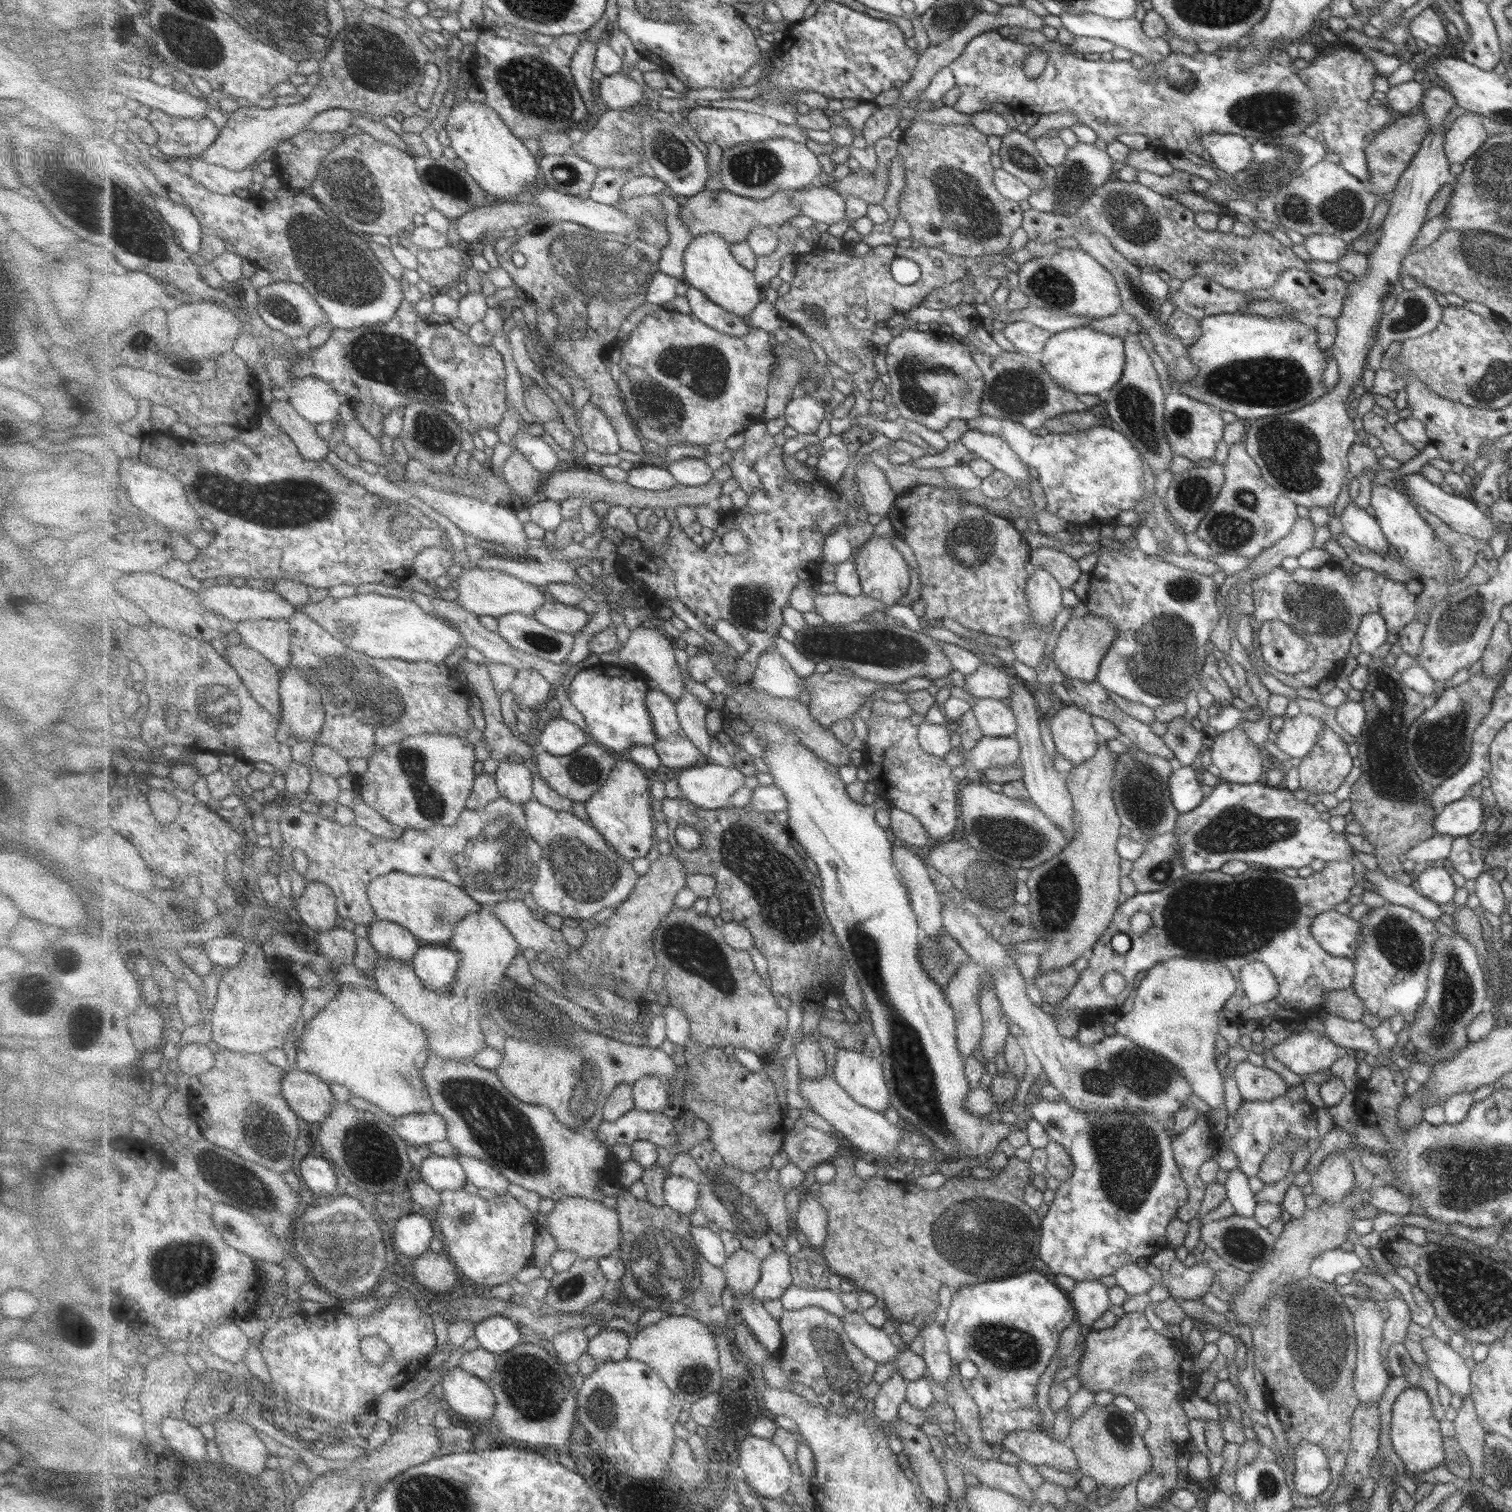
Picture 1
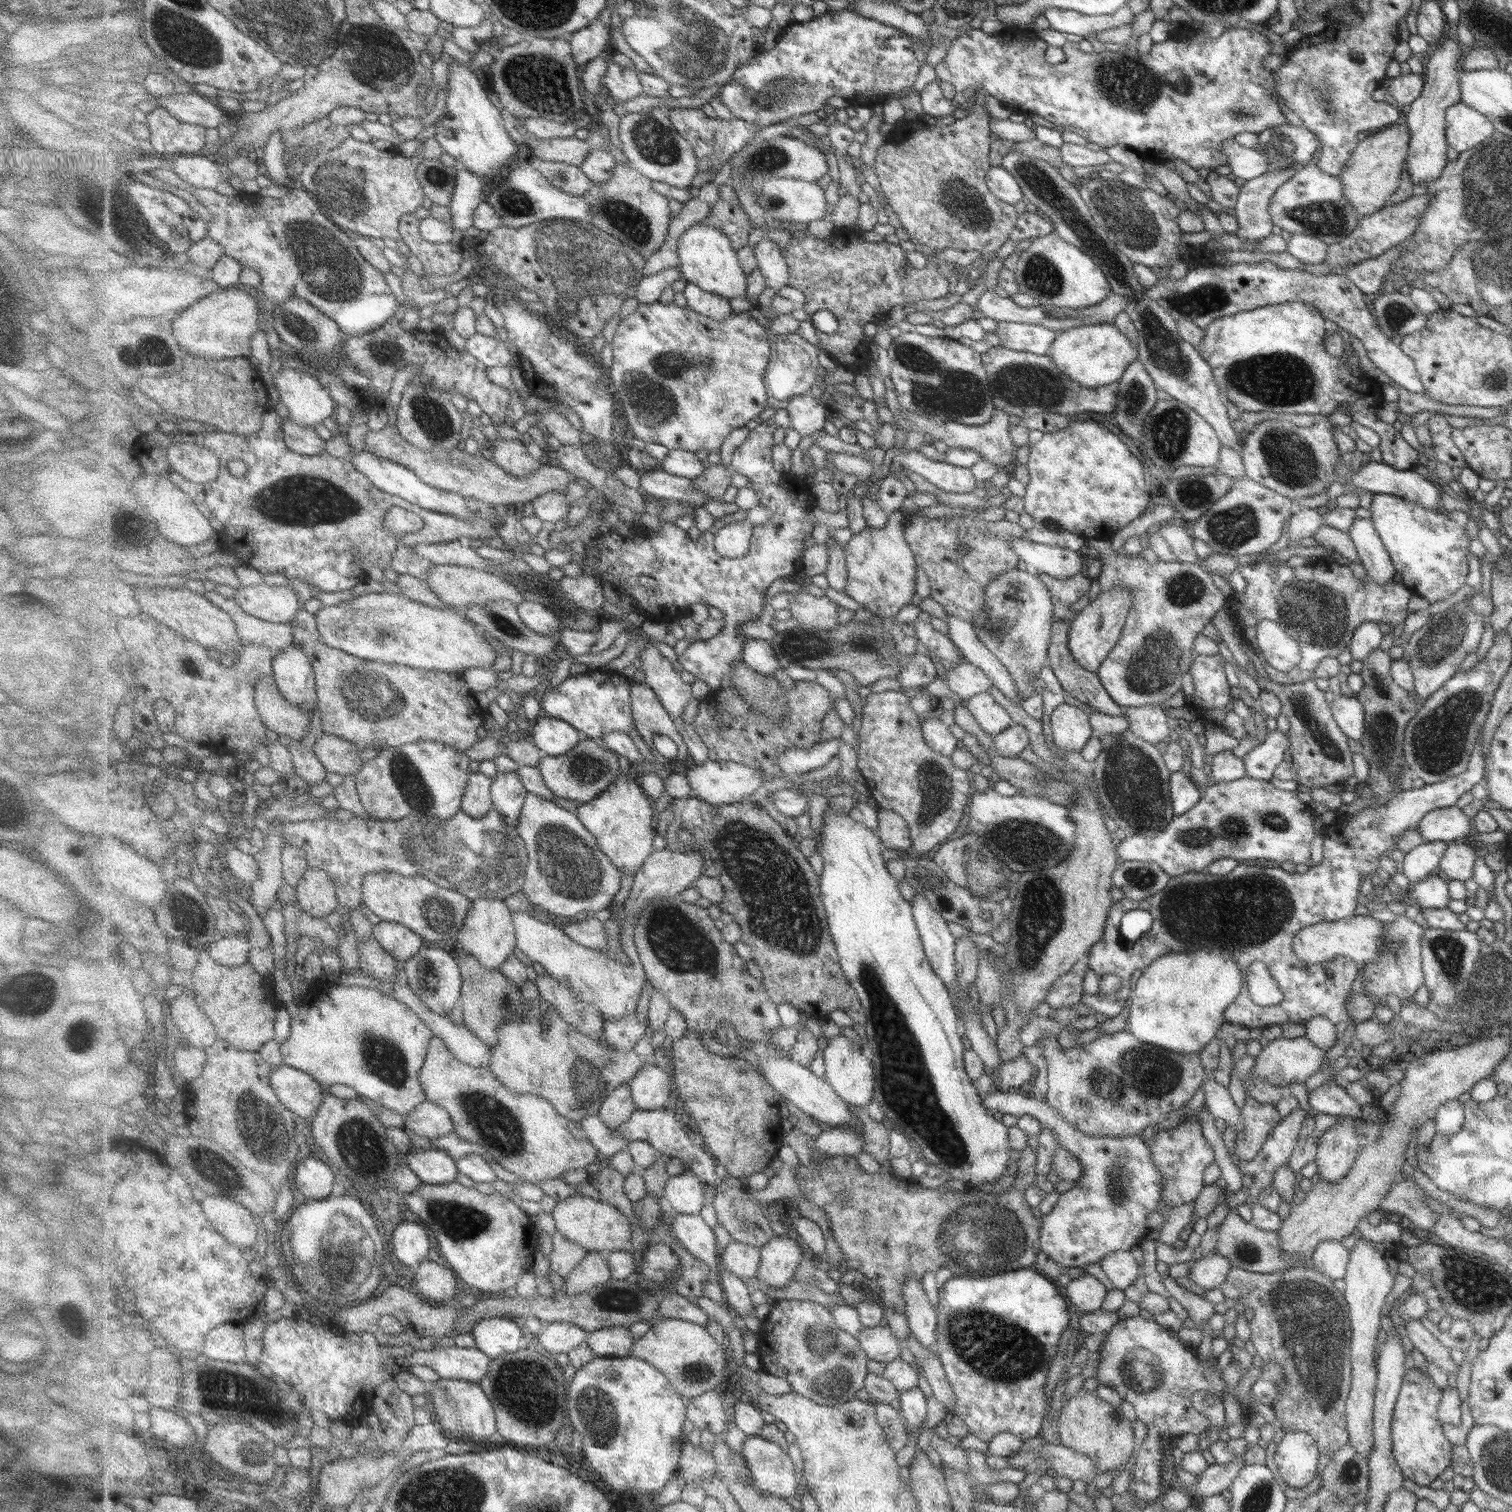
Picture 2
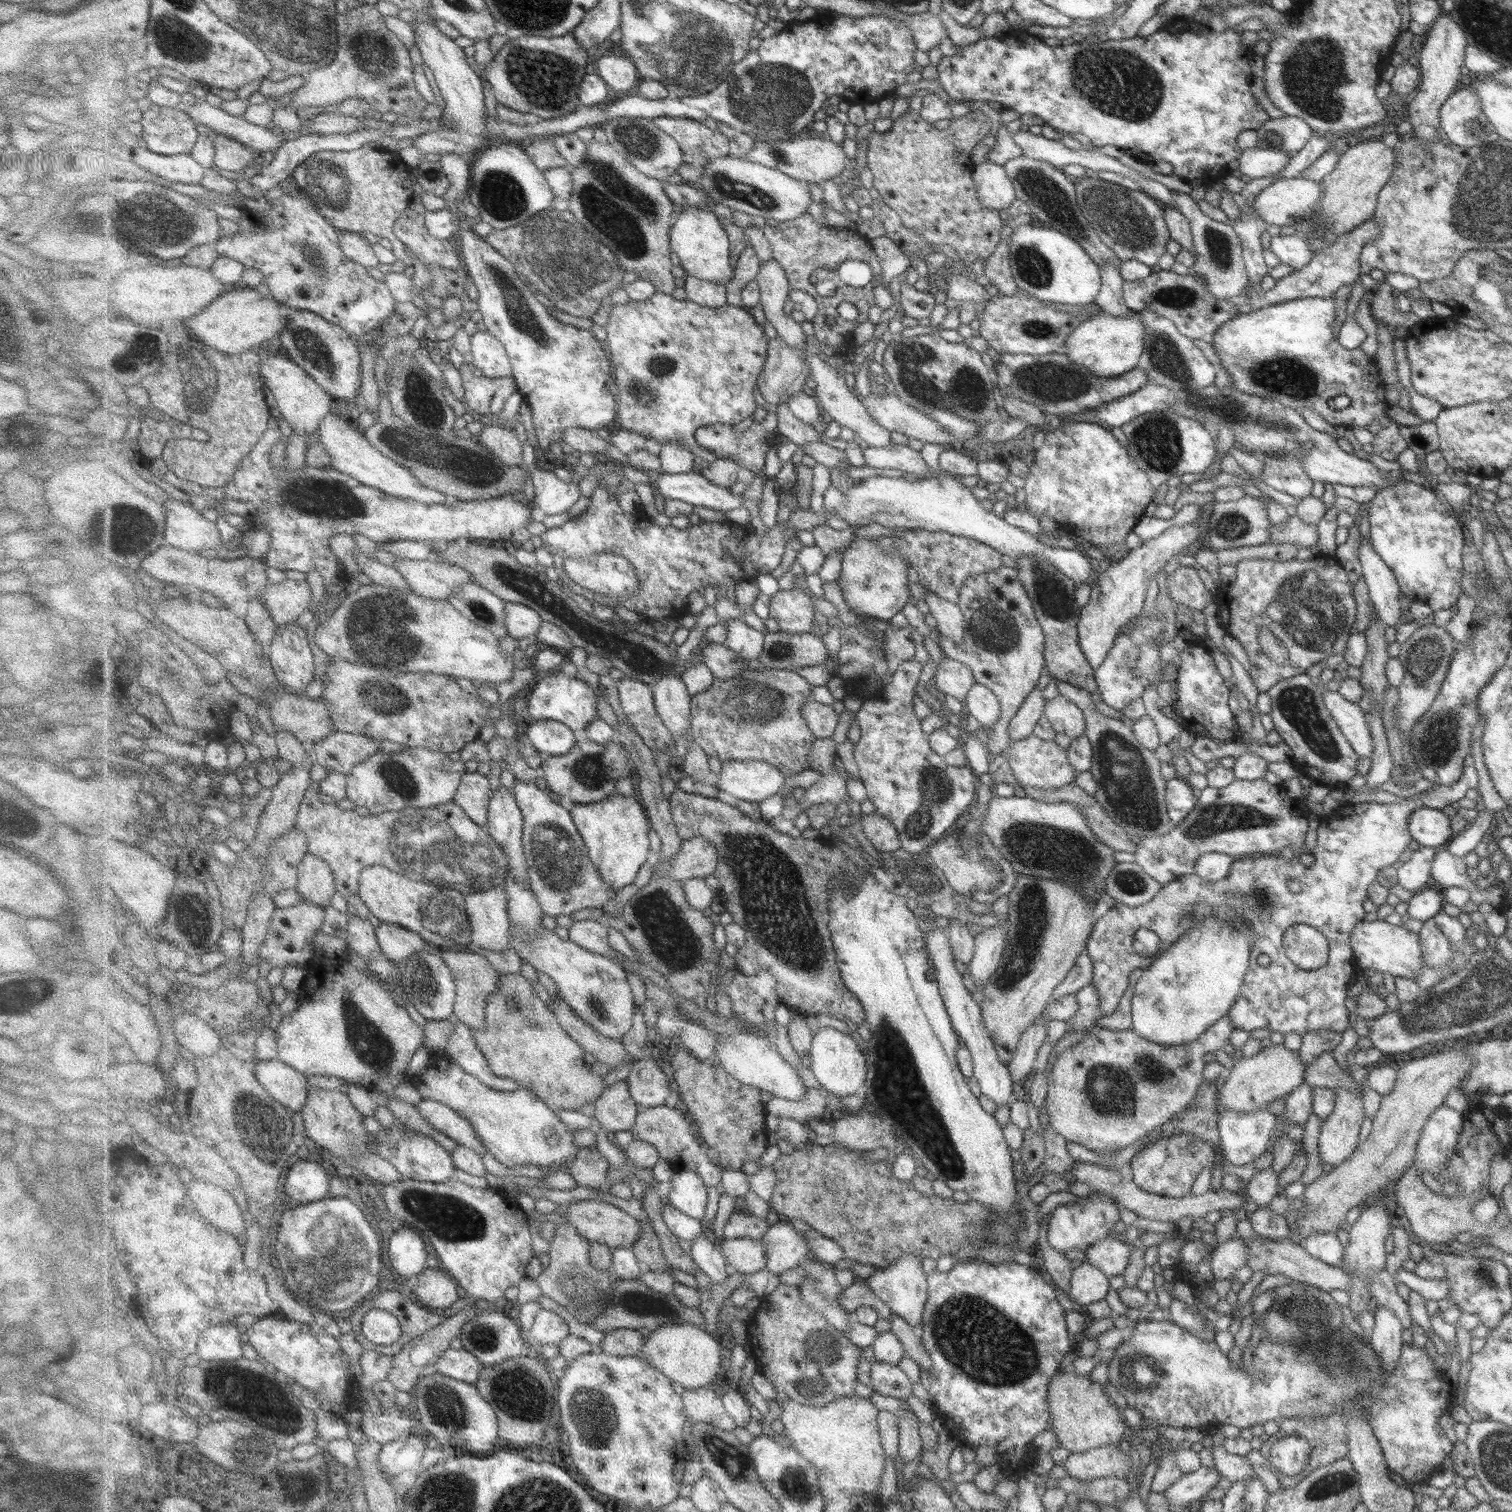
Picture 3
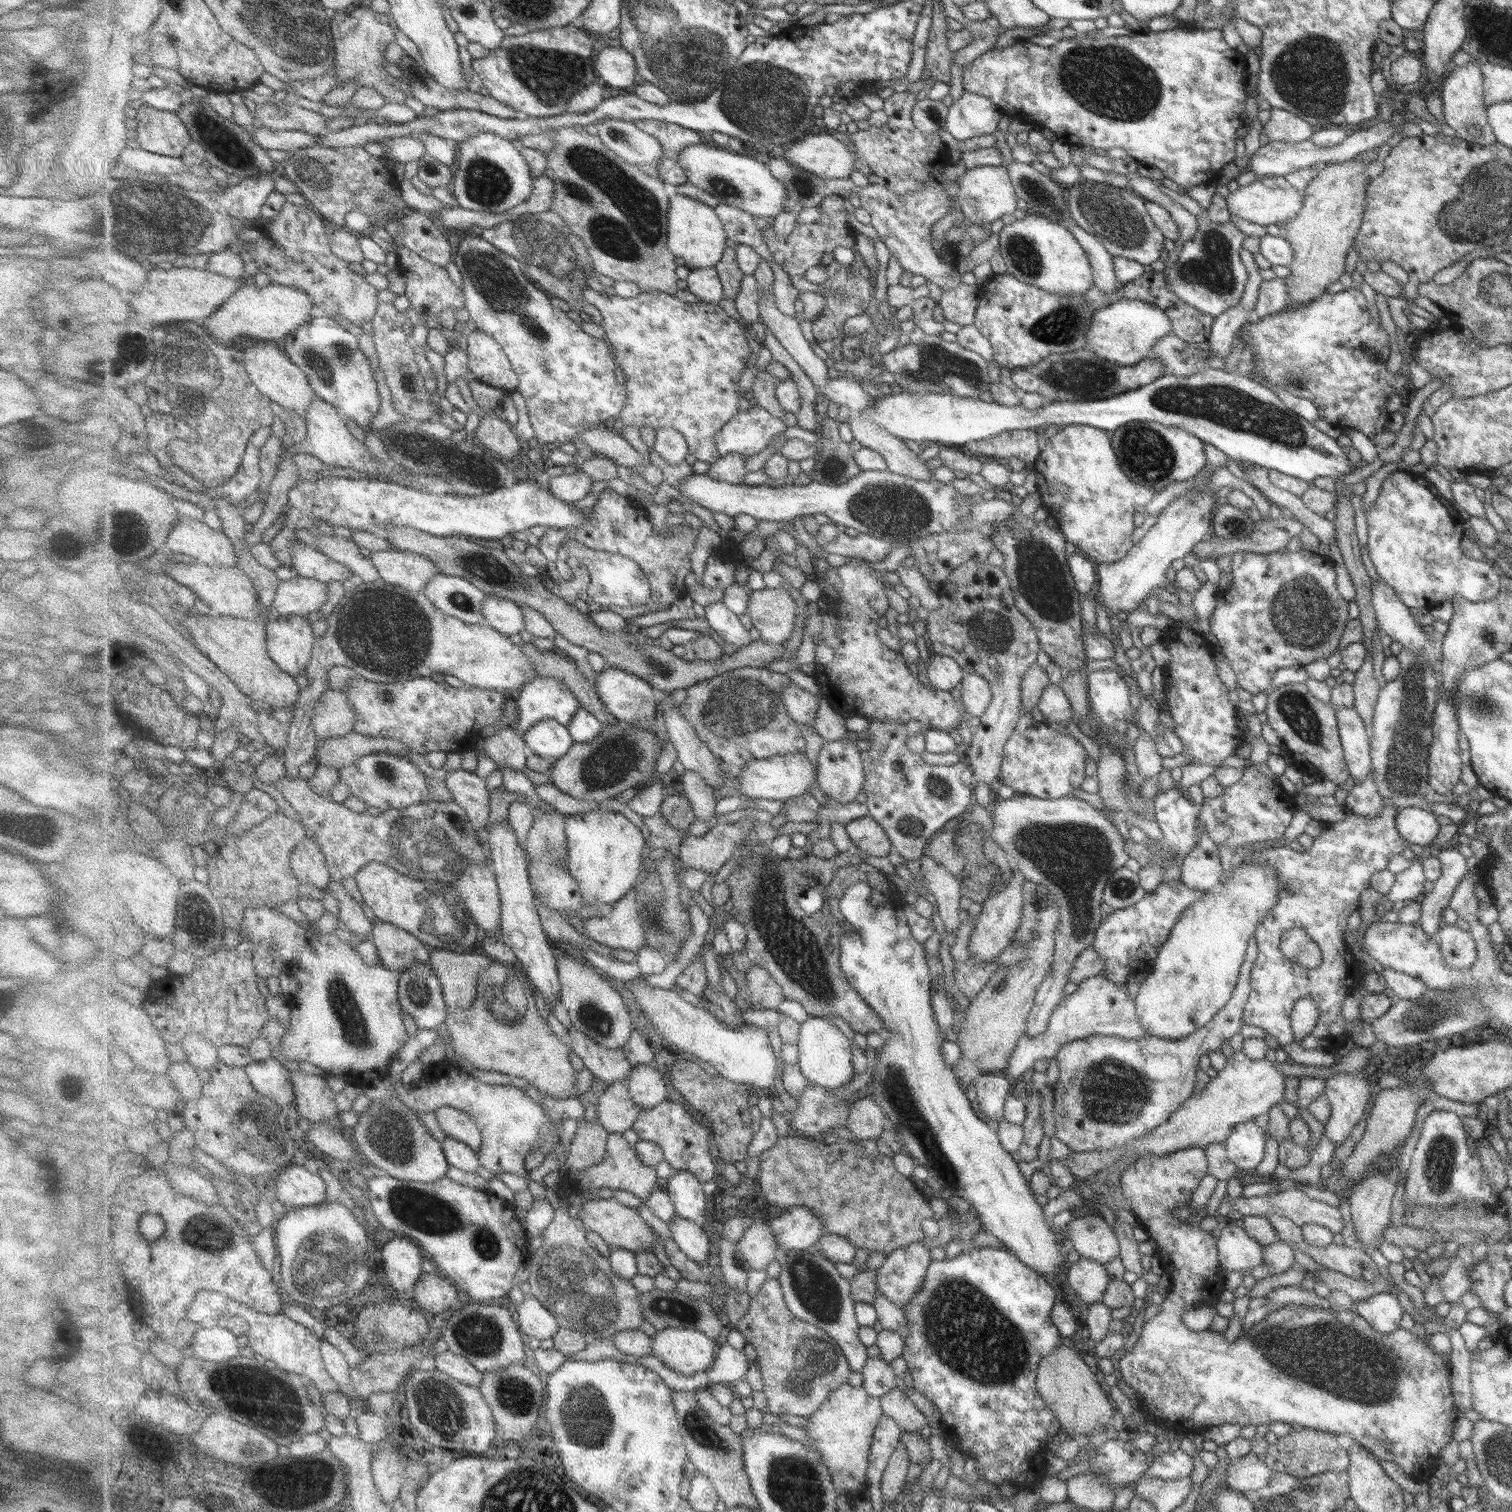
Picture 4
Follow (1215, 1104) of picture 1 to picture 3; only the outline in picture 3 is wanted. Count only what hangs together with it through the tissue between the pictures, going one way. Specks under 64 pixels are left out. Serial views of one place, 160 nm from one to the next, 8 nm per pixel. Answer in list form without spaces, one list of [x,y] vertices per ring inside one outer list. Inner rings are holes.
[[[1205,920],[1175,940],[1162,954],[1153,957],[1150,966],[1142,970],[1132,988],[1129,1016],[1131,1030],[1149,1042],[1165,1046],[1181,1046],[1193,1042],[1230,1009],[1239,992],[1243,975],[1248,968],[1249,940],[1238,929],[1222,920]],[[1221,1109],[1216,1117],[1216,1128],[1218,1129],[1219,1150],[1223,1160],[1235,1166],[1243,1166],[1264,1154],[1266,1146],[1273,1137],[1275,1125],[1275,1115],[1265,1109],[1249,1112]]]

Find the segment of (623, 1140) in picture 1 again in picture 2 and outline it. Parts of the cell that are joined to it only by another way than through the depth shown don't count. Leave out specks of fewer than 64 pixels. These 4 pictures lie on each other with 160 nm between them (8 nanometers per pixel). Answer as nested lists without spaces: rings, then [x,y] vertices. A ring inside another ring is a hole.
[[[665,1108],[661,1110],[638,1109],[637,1112],[634,1112],[629,1122],[618,1126],[614,1129],[614,1132],[620,1134],[620,1136],[629,1142],[635,1142],[636,1140],[649,1142],[649,1144],[654,1146],[660,1153],[669,1155],[673,1159],[686,1162],[686,1165],[690,1166],[691,1172],[702,1179],[706,1185],[719,1185],[721,1178],[717,1176],[717,1172],[715,1172],[715,1168],[717,1168],[719,1162],[715,1157],[713,1158],[713,1155],[703,1150],[700,1145],[693,1144],[693,1142],[689,1140],[689,1136],[687,1136],[688,1132],[685,1132],[683,1126],[685,1126],[685,1124],[679,1122],[677,1116],[675,1116],[673,1112],[667,1112]]]

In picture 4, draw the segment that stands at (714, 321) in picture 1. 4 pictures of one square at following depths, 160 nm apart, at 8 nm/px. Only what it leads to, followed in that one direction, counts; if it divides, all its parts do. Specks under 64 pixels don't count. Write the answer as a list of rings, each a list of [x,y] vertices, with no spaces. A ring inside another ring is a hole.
[[[715,267],[691,270],[686,282],[687,289],[705,303],[720,304],[724,299],[724,286]]]

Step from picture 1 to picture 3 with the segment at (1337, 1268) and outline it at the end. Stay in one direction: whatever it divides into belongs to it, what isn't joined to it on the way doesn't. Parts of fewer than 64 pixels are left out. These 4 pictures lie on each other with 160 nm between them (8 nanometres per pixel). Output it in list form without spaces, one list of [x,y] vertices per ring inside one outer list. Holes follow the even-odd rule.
[[[1318,1232],[1317,1234],[1312,1234],[1301,1241],[1300,1245],[1309,1256],[1329,1266],[1342,1266],[1344,1246],[1339,1243],[1335,1233]]]

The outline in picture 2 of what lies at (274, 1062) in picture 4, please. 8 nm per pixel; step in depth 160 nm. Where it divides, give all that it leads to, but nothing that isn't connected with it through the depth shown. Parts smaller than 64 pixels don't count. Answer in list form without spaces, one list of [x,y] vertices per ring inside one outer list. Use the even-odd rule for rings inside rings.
[[[282,1064],[271,1073],[271,1086],[293,1114],[309,1120],[318,1113],[324,1093],[321,1083],[305,1071]]]

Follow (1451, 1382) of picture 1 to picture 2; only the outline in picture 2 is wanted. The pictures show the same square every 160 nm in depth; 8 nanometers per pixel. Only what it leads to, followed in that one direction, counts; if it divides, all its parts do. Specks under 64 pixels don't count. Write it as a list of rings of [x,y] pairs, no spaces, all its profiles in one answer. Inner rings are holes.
[[[1419,1320],[1407,1321],[1403,1328],[1405,1328],[1405,1336],[1411,1342],[1413,1349],[1421,1353],[1427,1363],[1434,1364],[1447,1376],[1457,1373],[1457,1365],[1449,1358],[1452,1351],[1433,1338],[1433,1335],[1423,1328]]]

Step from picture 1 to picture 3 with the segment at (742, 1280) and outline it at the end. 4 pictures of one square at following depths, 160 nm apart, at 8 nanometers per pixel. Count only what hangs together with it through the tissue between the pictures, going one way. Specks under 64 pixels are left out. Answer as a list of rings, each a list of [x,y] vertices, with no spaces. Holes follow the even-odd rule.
[[[723,1238],[721,1249],[733,1271],[750,1276],[767,1266],[767,1255],[762,1240],[752,1238]]]

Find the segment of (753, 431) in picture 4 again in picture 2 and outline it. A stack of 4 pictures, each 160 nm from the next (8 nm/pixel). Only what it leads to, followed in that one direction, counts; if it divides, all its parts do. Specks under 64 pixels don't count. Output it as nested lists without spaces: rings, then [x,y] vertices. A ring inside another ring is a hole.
[[[768,418],[749,431],[748,437],[739,445],[732,454],[731,468],[734,473],[743,474],[749,479],[749,487],[759,494],[760,504],[767,507],[770,517],[765,524],[754,525],[752,534],[752,546],[750,552],[741,558],[725,558],[721,556],[715,546],[715,535],[718,530],[728,524],[744,521],[748,517],[748,511],[738,510],[730,515],[724,515],[716,519],[714,524],[707,532],[701,533],[697,540],[693,540],[685,530],[682,530],[672,522],[662,522],[658,532],[655,535],[648,535],[648,529],[643,526],[634,524],[627,526],[619,518],[617,506],[610,502],[608,508],[601,514],[590,512],[590,515],[579,525],[569,527],[561,531],[547,533],[549,539],[549,548],[564,552],[567,555],[567,564],[575,563],[581,560],[581,555],[571,550],[571,544],[574,540],[580,540],[587,548],[593,548],[599,552],[597,562],[594,565],[597,578],[603,583],[607,582],[611,587],[625,596],[632,596],[634,606],[638,612],[651,614],[651,611],[661,616],[671,612],[675,607],[687,608],[693,604],[704,604],[707,607],[714,606],[720,610],[725,618],[725,628],[710,638],[706,643],[691,643],[681,653],[678,662],[682,668],[690,672],[699,680],[702,680],[709,686],[710,692],[717,690],[727,690],[734,686],[732,681],[732,670],[736,662],[744,662],[744,646],[746,638],[742,636],[743,625],[757,621],[763,618],[765,612],[765,592],[771,588],[771,584],[777,578],[793,578],[801,570],[804,572],[802,565],[802,556],[806,553],[805,539],[809,538],[815,530],[815,523],[812,521],[812,512],[815,503],[812,496],[811,487],[804,484],[801,480],[793,475],[786,474],[775,470],[774,468],[774,446],[773,434],[777,430],[777,424],[773,418]],[[647,576],[650,584],[641,586],[637,582],[637,577]]]

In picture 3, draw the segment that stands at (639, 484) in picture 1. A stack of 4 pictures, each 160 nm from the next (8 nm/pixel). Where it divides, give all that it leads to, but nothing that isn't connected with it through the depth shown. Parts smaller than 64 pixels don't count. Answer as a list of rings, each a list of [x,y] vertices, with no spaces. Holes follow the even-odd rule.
[[[702,473],[663,474],[653,485],[665,500],[681,500],[693,506],[725,512],[743,506],[742,495],[733,495],[730,488],[716,486]]]

